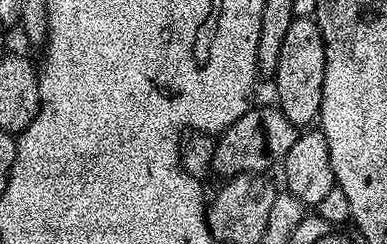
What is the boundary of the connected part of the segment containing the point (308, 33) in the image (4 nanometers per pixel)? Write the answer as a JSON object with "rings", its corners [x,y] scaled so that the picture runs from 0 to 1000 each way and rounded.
{"rings":[[[811,74],[765,78],[739,123],[726,180],[724,246],[705,311],[716,434],[767,529],[793,529],[822,492],[840,332],[840,168]]]}

